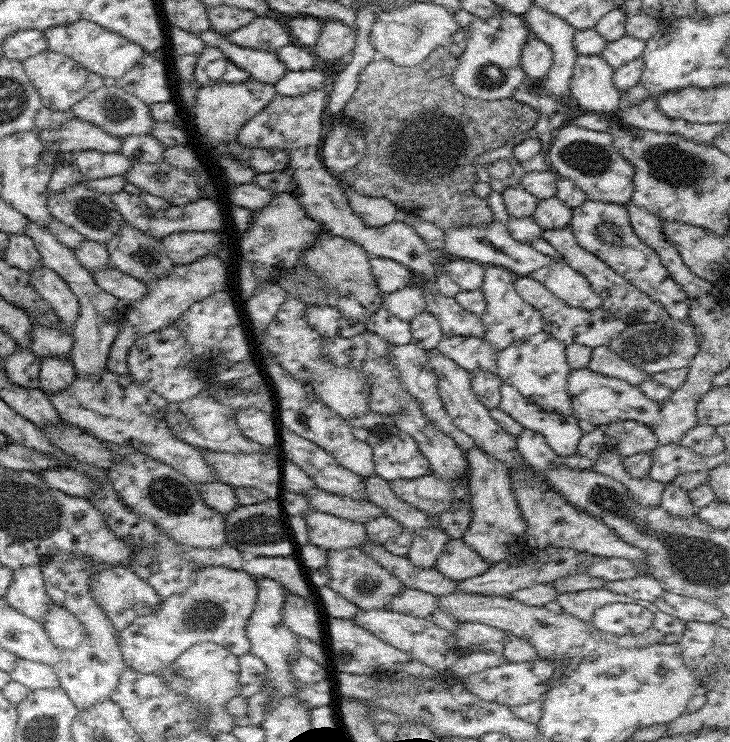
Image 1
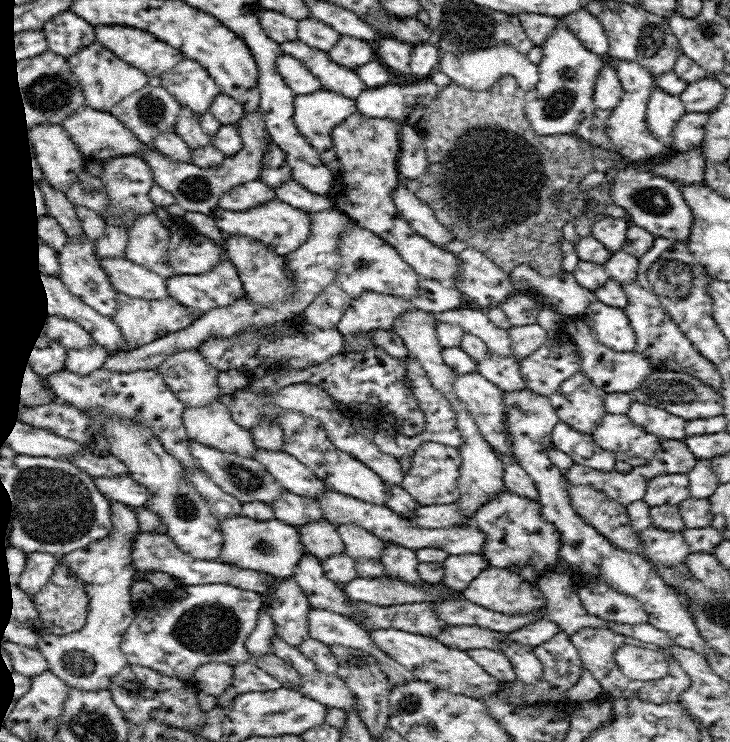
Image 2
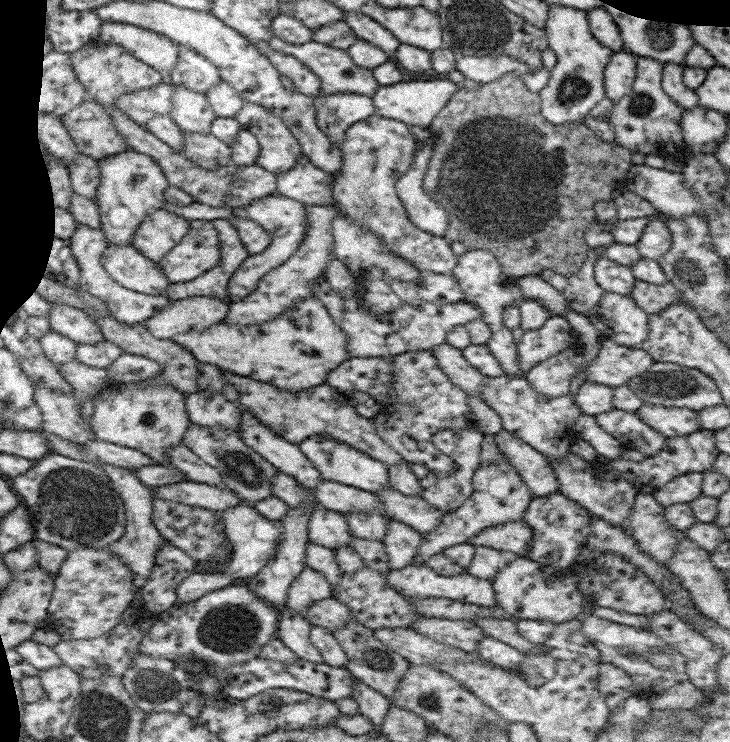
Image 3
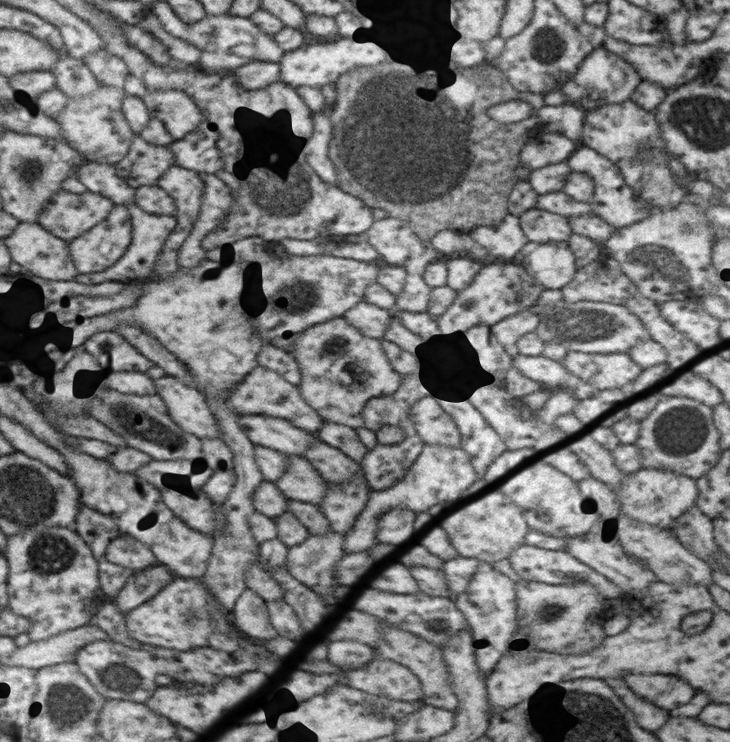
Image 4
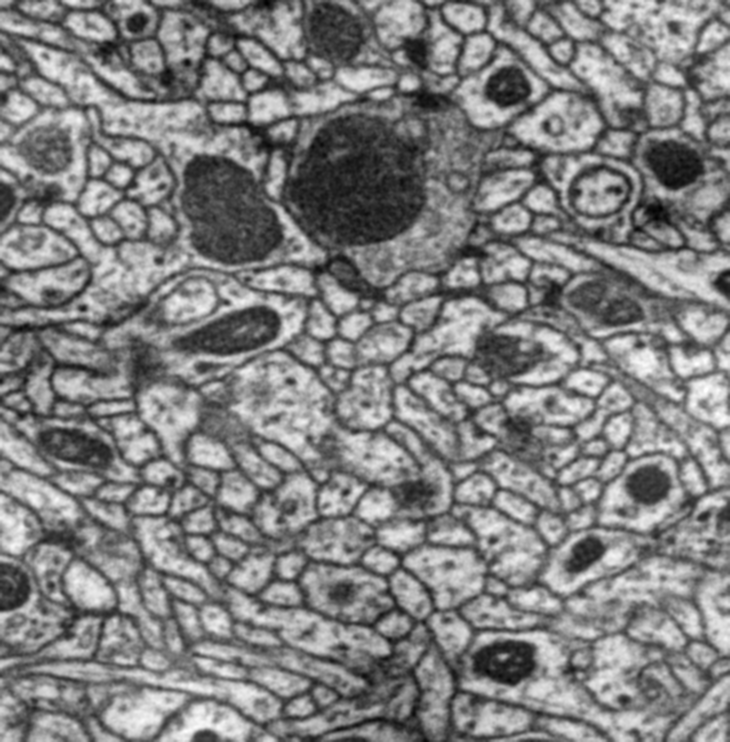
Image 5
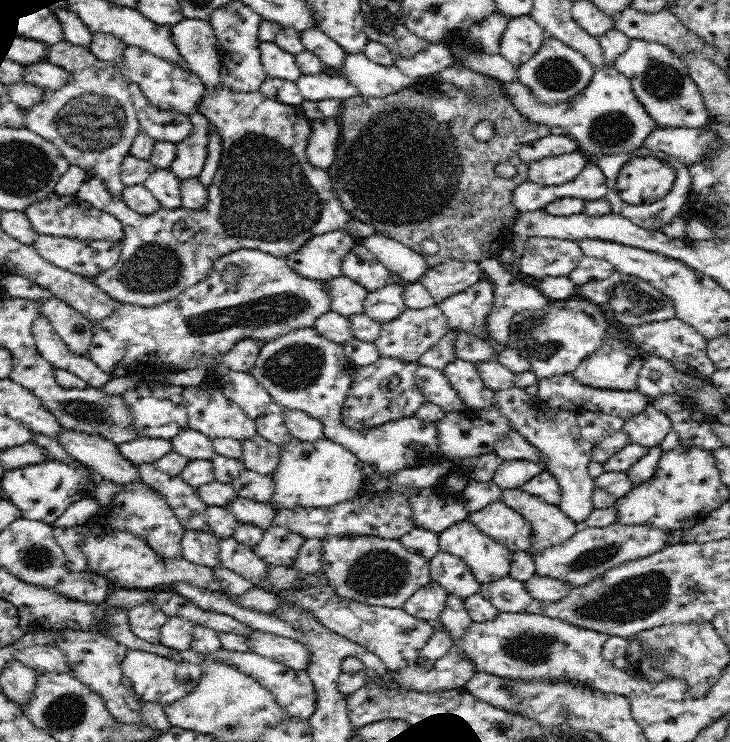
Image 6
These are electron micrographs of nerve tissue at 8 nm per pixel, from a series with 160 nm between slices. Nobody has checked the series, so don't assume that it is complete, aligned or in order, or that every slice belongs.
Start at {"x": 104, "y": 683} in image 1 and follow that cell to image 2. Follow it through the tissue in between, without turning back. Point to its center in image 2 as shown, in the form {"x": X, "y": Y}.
{"x": 86, "y": 661}

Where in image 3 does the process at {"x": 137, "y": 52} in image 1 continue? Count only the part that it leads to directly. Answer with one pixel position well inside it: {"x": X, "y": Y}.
{"x": 153, "y": 49}

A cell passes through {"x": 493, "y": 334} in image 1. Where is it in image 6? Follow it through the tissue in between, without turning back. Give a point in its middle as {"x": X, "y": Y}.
{"x": 463, "y": 375}

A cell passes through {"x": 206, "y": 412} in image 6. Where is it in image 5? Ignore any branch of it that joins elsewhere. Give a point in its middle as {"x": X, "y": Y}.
{"x": 203, "y": 450}

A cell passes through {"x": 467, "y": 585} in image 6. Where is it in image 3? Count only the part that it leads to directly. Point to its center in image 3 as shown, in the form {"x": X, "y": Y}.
{"x": 420, "y": 581}

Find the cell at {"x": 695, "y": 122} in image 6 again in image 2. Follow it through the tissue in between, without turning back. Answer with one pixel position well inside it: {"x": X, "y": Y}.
{"x": 703, "y": 96}

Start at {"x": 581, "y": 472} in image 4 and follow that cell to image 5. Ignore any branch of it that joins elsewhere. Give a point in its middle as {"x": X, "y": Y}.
{"x": 513, "y": 506}

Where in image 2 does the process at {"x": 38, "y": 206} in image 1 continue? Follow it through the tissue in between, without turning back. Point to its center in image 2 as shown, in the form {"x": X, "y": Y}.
{"x": 60, "y": 159}

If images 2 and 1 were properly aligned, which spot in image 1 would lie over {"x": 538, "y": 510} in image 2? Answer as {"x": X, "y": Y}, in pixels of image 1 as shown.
{"x": 496, "y": 477}

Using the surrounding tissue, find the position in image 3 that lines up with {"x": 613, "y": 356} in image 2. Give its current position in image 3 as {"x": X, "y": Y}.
{"x": 633, "y": 350}

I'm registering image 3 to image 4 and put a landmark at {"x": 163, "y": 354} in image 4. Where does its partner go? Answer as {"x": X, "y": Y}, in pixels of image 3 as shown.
{"x": 230, "y": 374}

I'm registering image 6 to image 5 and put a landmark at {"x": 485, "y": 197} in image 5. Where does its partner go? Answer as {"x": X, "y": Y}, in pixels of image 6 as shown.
{"x": 533, "y": 182}

